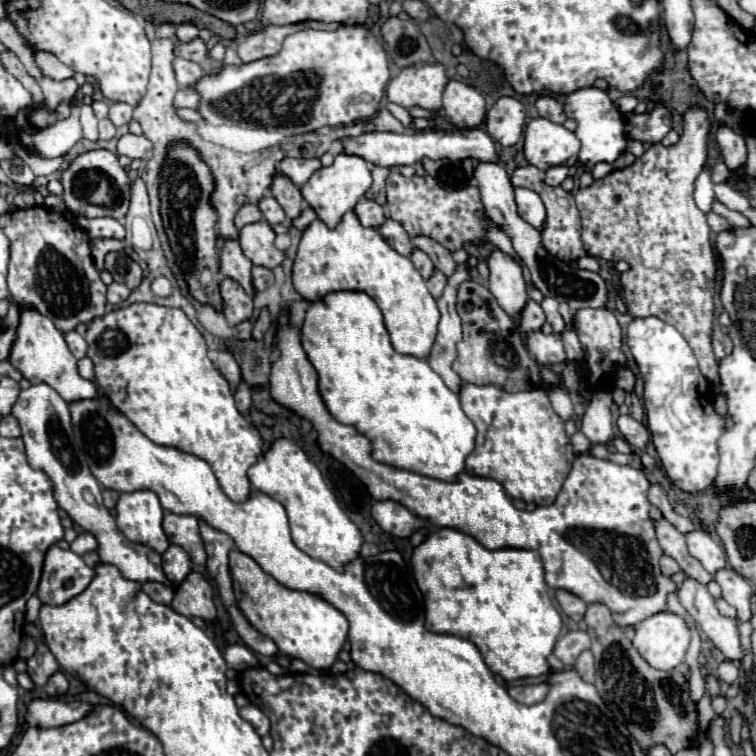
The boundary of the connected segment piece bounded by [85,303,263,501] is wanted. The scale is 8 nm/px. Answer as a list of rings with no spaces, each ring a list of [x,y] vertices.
[[[133,303],[93,319],[85,339],[89,343],[87,357],[95,365],[95,381],[107,393],[115,409],[119,409],[153,443],[173,447],[207,461],[223,493],[231,501],[247,501],[251,497],[253,489],[247,469],[263,457],[263,437],[251,419],[237,409],[229,383],[207,355],[203,335],[181,309]]]

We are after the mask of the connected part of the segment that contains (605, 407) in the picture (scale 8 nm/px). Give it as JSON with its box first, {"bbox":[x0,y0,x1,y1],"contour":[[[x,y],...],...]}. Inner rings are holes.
{"bbox":[581,391,613,445],"contour":[[[599,391],[593,395],[591,405],[581,419],[581,431],[591,441],[591,445],[605,445],[613,437],[613,417],[609,409],[611,405],[613,399],[609,391]]]}

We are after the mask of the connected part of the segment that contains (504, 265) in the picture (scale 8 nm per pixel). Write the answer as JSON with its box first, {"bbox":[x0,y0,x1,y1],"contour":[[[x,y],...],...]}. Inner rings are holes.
{"bbox":[487,249,529,317],"contour":[[[493,249],[487,257],[489,267],[489,291],[495,295],[499,305],[513,317],[519,317],[519,311],[529,301],[525,293],[523,267],[501,249]]]}

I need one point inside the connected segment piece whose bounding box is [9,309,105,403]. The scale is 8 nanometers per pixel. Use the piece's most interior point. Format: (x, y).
(40, 352)

